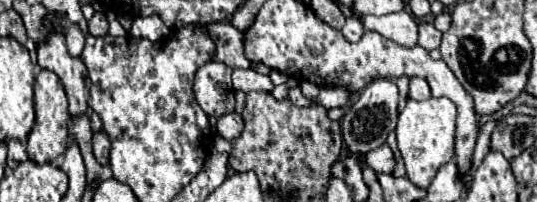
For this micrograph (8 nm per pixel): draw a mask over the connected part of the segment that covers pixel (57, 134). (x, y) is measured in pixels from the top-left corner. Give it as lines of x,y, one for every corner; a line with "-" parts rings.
41,70
37,74
34,83
34,107
35,124
33,124
33,130
27,136
27,154
37,164
53,162
57,156
63,154
63,150
69,144
67,126
69,126
69,120
71,120
71,114
67,110
67,96
65,90
63,90
63,84
59,82
55,72

